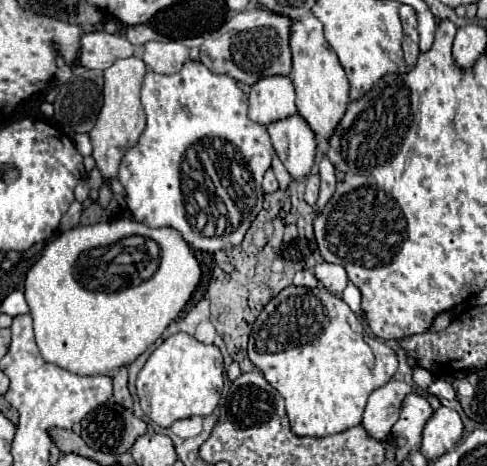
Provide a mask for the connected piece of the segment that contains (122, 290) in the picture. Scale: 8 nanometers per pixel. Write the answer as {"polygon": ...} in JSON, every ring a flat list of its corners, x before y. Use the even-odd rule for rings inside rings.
{"polygon":[[117,219,97,225,77,225,75,229,65,231,61,237,49,243,45,247,45,253,25,277,25,299,31,309,39,353,47,363,53,363,75,375,109,375,113,369,133,363,149,345,153,345,163,335,167,325,175,321,187,305,199,279,201,269,191,253,191,247,173,229,151,229,133,219],[127,235,147,235,149,239,159,243,163,257,159,261,159,271,155,271,151,279,141,281,139,285,129,285,119,281,119,277,111,277,109,271,85,271,85,265,77,265,83,253,95,247,115,245]]}

